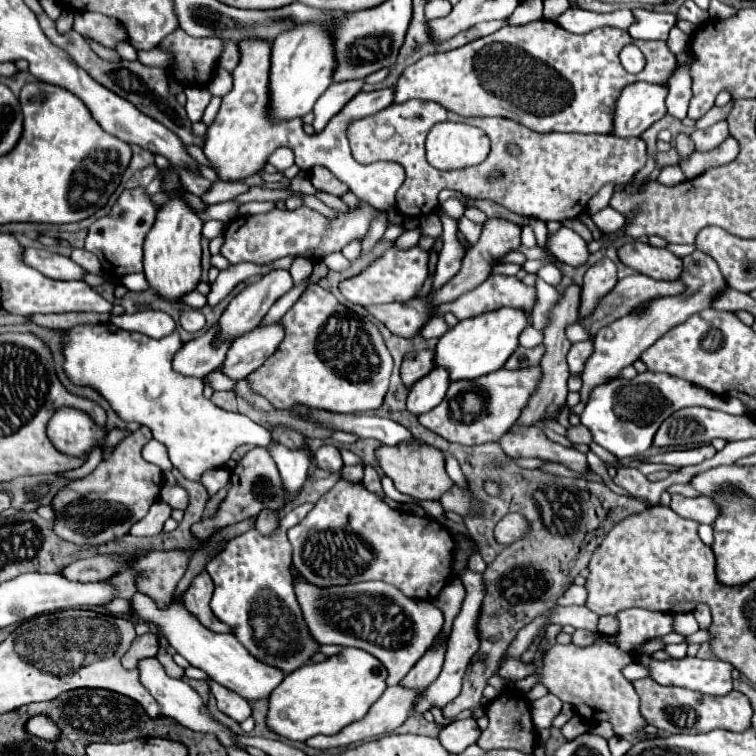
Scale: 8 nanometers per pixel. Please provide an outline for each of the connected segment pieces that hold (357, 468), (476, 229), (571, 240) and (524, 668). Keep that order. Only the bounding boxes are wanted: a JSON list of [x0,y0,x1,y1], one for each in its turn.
[[340,465,364,483],[459,215,481,245],[549,227,591,267],[499,657,535,679]]

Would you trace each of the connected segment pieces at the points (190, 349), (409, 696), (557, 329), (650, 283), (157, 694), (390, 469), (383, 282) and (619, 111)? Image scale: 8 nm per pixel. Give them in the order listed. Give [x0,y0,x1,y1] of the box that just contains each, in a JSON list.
[[173,325,229,379],[305,687,413,751],[519,285,581,425],[579,275,683,339],[137,657,233,745],[377,439,451,499],[339,247,429,305],[613,83,669,137]]

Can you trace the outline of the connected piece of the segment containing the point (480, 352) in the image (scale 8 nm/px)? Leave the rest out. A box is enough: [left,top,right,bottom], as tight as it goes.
[435,309,529,381]

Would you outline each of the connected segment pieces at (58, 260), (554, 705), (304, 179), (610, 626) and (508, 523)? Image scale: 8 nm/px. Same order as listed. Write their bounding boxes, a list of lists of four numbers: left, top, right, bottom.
[[25,247,87,281],[531,695,561,729],[291,173,321,195],[597,615,619,635],[495,515,527,545]]

